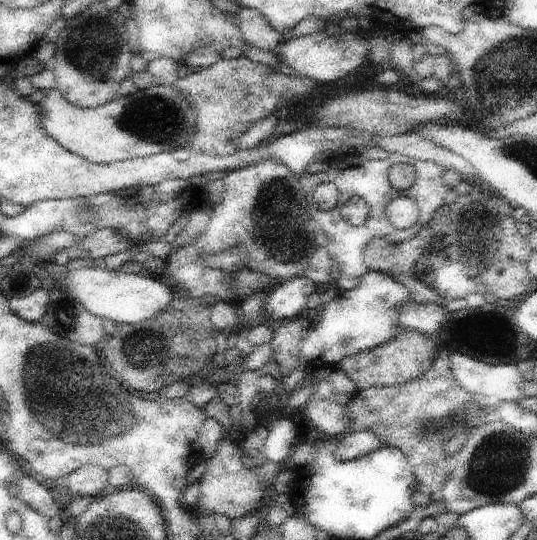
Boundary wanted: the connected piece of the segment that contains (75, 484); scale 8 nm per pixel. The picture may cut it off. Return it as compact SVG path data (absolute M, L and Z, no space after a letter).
M87 464L66 478L69 492L81 497L96 497L109 485L109 470Z

